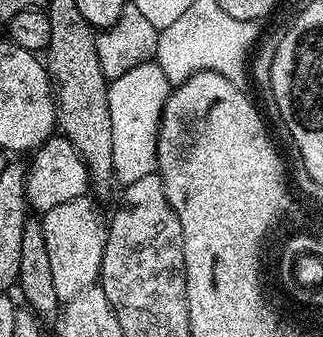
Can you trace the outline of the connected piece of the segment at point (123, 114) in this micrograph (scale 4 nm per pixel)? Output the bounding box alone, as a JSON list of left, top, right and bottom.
[108,60,170,186]

